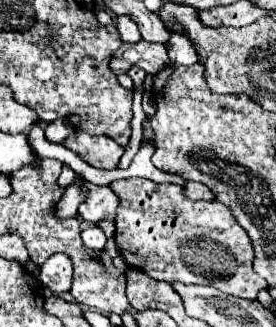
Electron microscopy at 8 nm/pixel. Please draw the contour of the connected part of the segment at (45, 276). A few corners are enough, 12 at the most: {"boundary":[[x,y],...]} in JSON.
{"boundary":[[55,253],[41,265],[39,281],[55,295],[71,289],[71,259]]}

